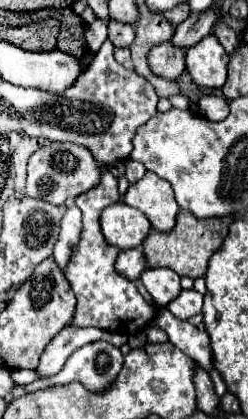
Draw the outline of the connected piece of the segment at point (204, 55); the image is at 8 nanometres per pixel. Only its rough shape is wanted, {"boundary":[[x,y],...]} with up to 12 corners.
{"boundary":[[209,33],[187,49],[187,71],[199,87],[219,89],[229,55]]}

